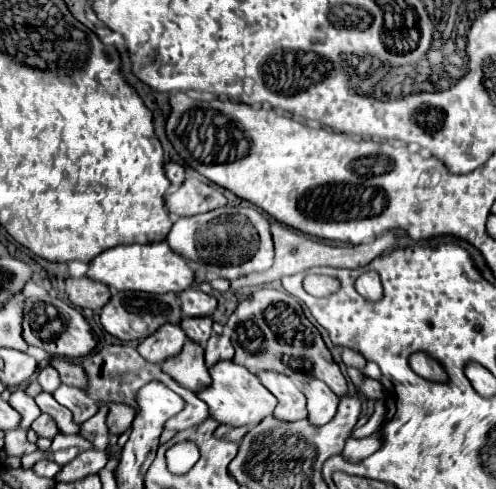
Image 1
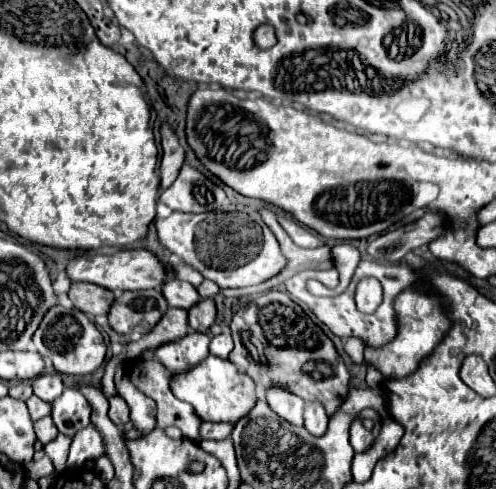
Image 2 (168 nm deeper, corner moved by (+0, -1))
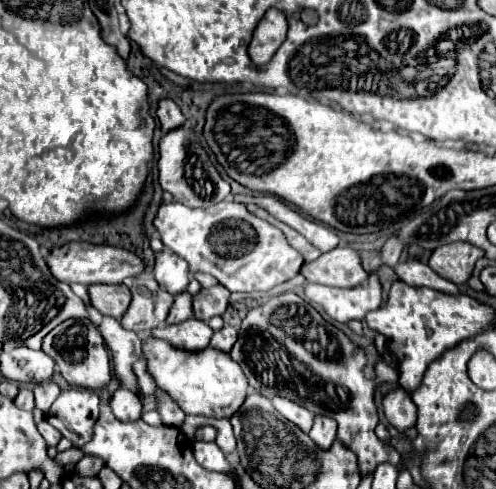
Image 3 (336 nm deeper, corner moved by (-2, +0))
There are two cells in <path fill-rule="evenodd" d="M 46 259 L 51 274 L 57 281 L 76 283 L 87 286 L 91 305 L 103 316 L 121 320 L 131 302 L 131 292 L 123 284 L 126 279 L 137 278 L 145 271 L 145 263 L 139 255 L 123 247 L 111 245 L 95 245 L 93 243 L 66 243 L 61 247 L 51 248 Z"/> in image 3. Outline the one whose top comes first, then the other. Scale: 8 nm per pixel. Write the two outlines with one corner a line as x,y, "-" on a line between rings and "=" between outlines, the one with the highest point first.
66,243
61,247
51,248
46,259
51,274
57,281
81,285
93,284
123,284
126,279
137,278
145,271
145,263
139,255
123,247
111,245
95,245
93,243
=
93,284
87,286
91,305
103,316
121,320
131,302
131,292
125,284

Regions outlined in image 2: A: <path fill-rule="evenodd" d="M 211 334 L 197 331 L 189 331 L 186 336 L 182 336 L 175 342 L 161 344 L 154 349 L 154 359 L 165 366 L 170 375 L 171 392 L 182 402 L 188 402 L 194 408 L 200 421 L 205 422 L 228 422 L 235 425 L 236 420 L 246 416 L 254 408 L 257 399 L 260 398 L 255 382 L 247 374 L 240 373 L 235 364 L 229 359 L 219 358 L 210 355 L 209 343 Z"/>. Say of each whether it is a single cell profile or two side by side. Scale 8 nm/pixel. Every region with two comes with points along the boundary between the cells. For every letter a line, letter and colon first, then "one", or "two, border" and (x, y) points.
A: two, border (210, 355), (204, 357), (191, 369), (170, 375)

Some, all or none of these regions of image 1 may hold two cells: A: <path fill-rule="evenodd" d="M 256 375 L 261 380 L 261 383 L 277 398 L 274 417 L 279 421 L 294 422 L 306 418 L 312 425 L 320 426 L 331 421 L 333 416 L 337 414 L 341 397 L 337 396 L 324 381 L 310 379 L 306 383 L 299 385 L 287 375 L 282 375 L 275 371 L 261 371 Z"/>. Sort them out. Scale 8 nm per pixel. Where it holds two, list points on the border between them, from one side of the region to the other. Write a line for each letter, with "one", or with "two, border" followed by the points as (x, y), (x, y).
A: two, border (301, 385), (301, 392), (305, 398), (307, 411), (306, 418)

